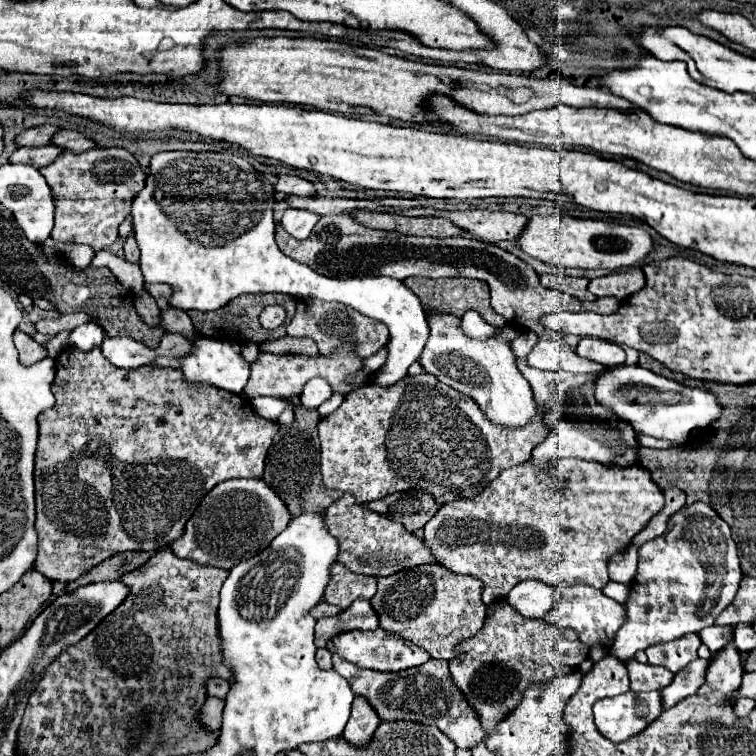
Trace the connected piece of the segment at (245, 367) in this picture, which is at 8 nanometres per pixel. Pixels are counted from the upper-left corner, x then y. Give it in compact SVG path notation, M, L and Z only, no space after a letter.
M201 338L193 342L195 348L189 356L181 358L183 364L183 374L189 384L195 382L205 382L205 384L215 384L217 388L223 388L227 392L241 394L247 380L249 380L249 364L243 360L239 344L227 342L227 340L213 340L213 338Z

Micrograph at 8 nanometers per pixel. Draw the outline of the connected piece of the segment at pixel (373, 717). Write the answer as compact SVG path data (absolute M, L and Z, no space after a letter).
M355 696L351 718L343 730L343 738L355 746L363 746L379 726L379 716L363 696Z

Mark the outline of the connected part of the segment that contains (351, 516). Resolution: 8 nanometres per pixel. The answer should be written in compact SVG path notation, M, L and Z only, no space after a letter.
M343 494L339 500L335 500L331 504L325 510L325 520L327 520L329 532L341 544L339 562L343 562L355 574L391 576L391 574L405 570L405 568L415 568L421 564L435 564L437 562L437 558L425 546L425 542L419 540L413 532L407 532L401 522L389 520L387 516L377 514L377 512L357 504L351 494Z

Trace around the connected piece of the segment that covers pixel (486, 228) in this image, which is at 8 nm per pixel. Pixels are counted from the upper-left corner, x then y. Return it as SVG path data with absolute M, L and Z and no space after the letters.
M433 210L435 216L449 218L459 228L465 228L471 236L485 242L517 240L519 232L527 224L527 216L513 212L491 212L491 210L465 210L465 212L441 212Z

